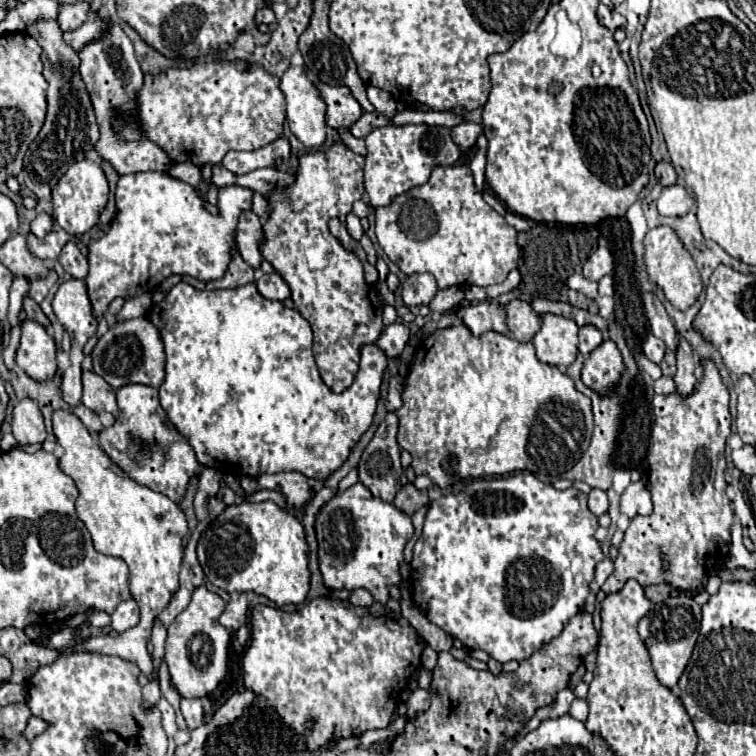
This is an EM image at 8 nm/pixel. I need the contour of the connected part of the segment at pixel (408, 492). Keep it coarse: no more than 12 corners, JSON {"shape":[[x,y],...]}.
{"shape":[[404,485],[394,505],[414,515],[428,505],[428,491]]}

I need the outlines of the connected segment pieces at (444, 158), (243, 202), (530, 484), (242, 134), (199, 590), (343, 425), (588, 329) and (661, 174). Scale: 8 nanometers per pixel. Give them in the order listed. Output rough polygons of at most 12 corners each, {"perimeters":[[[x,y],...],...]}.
{"perimeters":[[[386,125],[366,137],[372,207],[428,181],[462,151],[446,127]],[[164,171],[120,177],[88,243],[96,317],[174,273],[222,279],[252,189],[212,215]],[[522,471],[430,501],[412,601],[524,661],[604,559],[588,497]],[[264,67],[144,77],[138,117],[172,163],[220,163],[282,133]],[[200,585],[168,625],[166,663],[182,697],[226,677],[226,603]],[[180,281],[146,317],[160,405],[234,477],[328,479],[388,363],[330,391],[308,321]],[[596,325],[580,327],[578,349],[584,357],[600,345],[602,331]],[[656,163],[658,181],[664,187],[676,183],[676,171],[670,163]]]}

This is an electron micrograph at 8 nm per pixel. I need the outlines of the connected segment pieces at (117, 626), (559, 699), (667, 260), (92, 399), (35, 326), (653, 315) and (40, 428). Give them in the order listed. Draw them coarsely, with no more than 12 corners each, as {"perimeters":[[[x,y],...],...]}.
{"perimeters":[[[128,599],[112,613],[112,629],[124,633],[140,619],[138,603]],[[562,689],[554,703],[536,709],[518,737],[536,729],[546,719],[558,719],[570,709],[574,693]],[[672,227],[650,229],[644,263],[680,311],[702,291],[694,259]],[[82,371],[82,403],[94,413],[118,413],[114,389]],[[32,319],[16,363],[34,381],[56,375],[56,343]],[[644,295],[652,333],[676,351],[678,333],[658,297]],[[32,399],[12,409],[12,435],[22,445],[44,443],[46,427]]]}

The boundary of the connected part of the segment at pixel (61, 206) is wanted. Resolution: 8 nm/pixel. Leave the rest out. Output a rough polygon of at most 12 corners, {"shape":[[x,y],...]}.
{"shape":[[70,165],[52,189],[56,223],[88,233],[108,201],[102,167]]}

